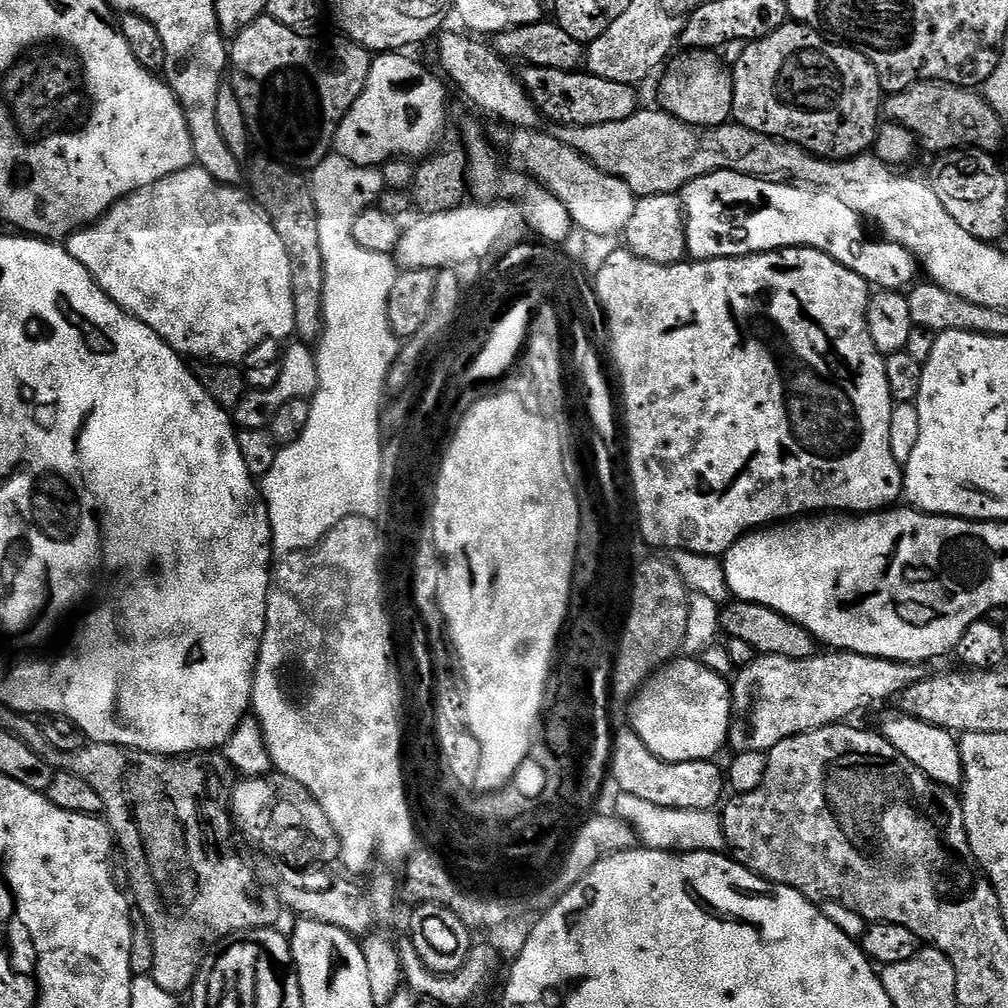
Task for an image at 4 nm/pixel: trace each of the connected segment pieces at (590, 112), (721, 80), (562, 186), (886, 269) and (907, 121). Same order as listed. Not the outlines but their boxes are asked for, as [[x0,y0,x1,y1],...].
[[518,64,638,127],[659,50,734,128],[508,130,637,237],[678,172,918,290],[882,80,1005,154]]

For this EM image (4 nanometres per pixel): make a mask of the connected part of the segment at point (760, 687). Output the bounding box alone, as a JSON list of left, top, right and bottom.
[728,650,925,753]

